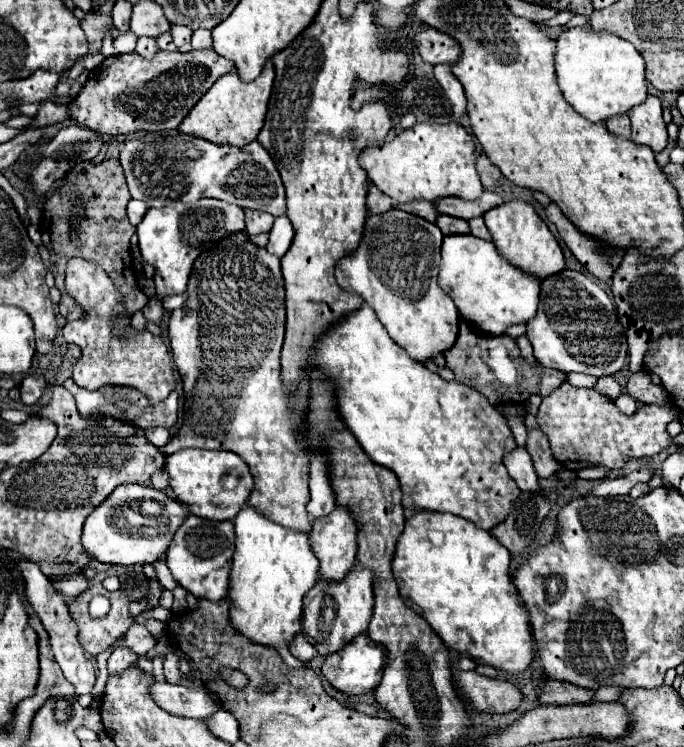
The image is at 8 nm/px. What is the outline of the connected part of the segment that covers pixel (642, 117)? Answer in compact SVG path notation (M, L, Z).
M648 96L644 104L628 112L632 120L632 142L662 152L668 144L666 122L662 120L662 102L656 96Z

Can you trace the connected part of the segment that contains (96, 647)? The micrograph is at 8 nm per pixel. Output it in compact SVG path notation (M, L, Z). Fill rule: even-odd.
M96 582L90 590L78 594L70 602L70 612L76 624L80 626L80 644L90 656L98 656L102 650L112 646L118 638L122 638L132 626L134 618L128 610L130 598L124 592L108 592L100 582ZM94 594L102 594L110 600L110 612L104 618L90 618L88 602Z

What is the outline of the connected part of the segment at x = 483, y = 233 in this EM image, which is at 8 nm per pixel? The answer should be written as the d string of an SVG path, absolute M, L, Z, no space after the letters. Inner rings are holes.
M484 218L468 220L468 224L470 224L470 230L472 230L472 236L482 238L482 240L492 240L492 238L490 238L490 232L488 232L488 228L486 228L486 224L484 224Z

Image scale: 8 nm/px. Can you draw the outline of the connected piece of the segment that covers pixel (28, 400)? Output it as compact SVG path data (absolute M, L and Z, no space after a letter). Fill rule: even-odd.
M28 374L28 376L22 380L22 384L20 384L22 402L24 402L26 406L36 404L36 402L42 398L46 386L48 386L48 382L46 382L44 376L32 376L32 374Z

